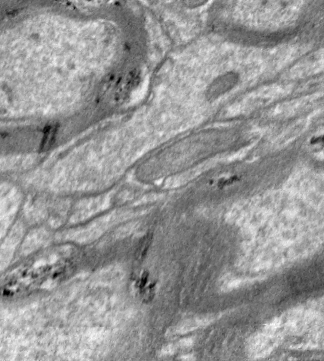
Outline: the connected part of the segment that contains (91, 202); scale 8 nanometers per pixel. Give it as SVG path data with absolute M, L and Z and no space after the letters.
M116 183L110 189L94 194L75 197L65 227L74 227L84 224L94 217L109 211L114 206L116 194L123 188Z

